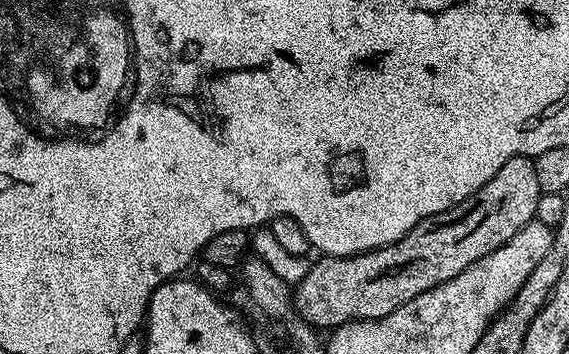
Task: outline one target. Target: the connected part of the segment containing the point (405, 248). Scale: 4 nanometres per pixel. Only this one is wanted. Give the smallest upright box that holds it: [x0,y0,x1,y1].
[294,155,540,329]

